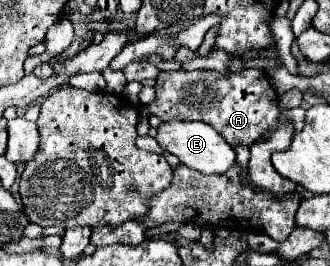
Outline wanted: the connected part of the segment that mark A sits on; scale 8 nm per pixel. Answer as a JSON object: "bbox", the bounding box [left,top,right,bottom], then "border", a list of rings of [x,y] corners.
{"bbox":[147,69,279,147],"border":[[[205,69],[159,73],[155,101],[151,101],[147,109],[161,121],[205,121],[217,129],[231,147],[253,145],[267,129],[277,125],[279,117],[277,93],[261,69],[245,69],[241,73],[217,73]]]}

